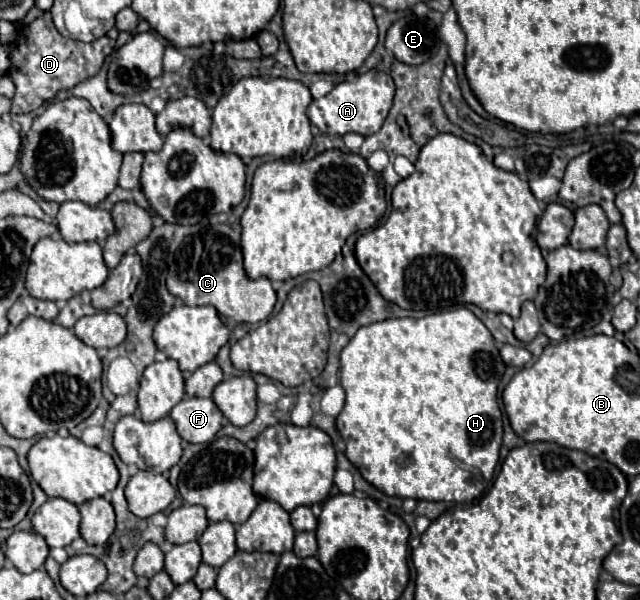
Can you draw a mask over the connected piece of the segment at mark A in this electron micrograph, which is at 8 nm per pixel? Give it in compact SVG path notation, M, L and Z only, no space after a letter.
M369 70L351 82L337 84L327 96L319 98L317 104L323 112L329 134L337 134L337 136L343 136L347 132L357 132L361 136L375 134L383 126L383 120L393 104L395 86L391 84L393 84L393 78L387 72Z

